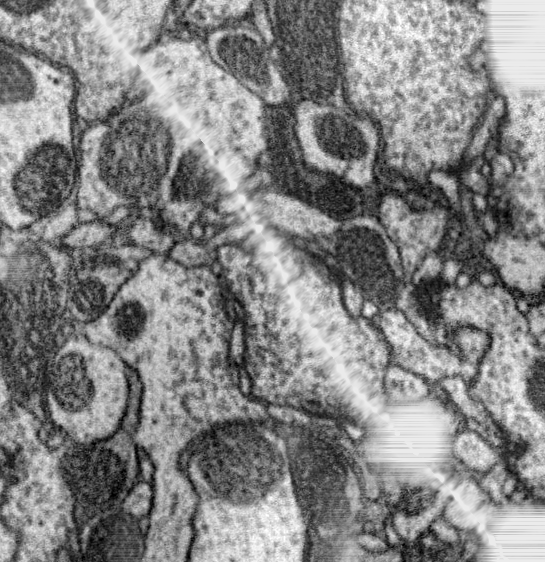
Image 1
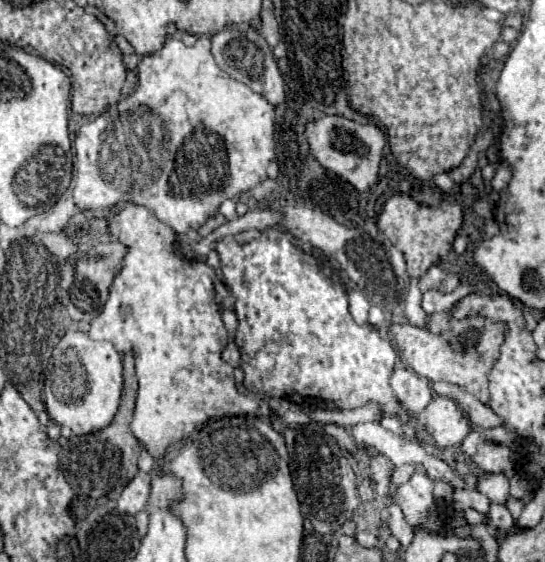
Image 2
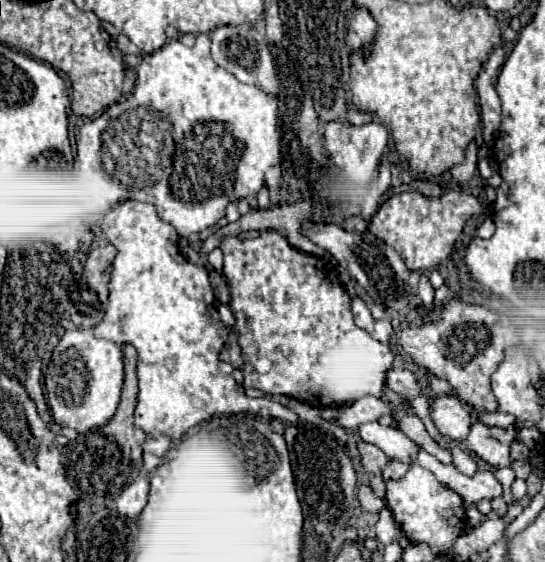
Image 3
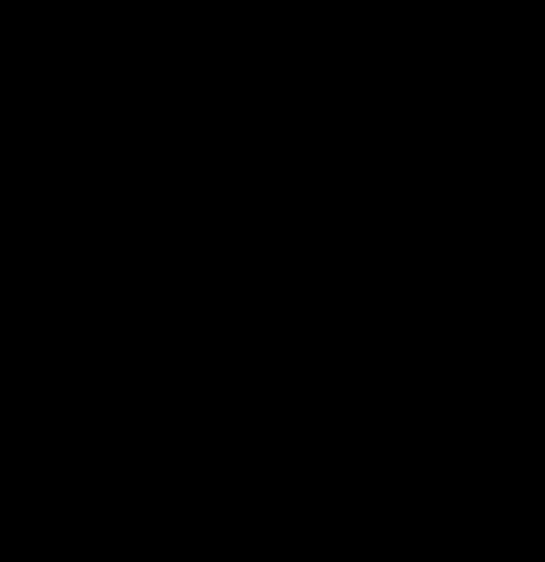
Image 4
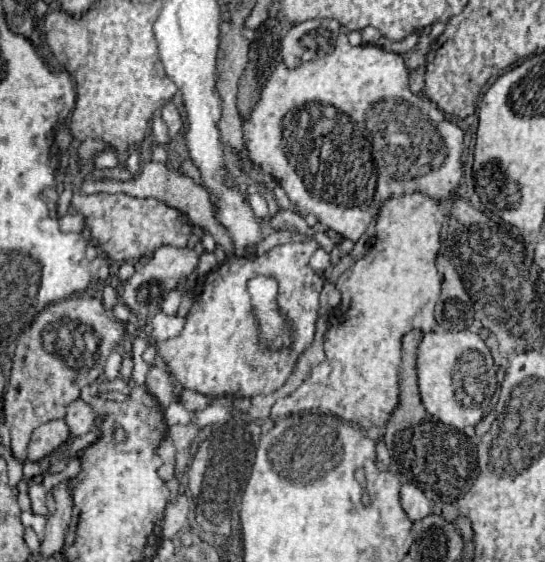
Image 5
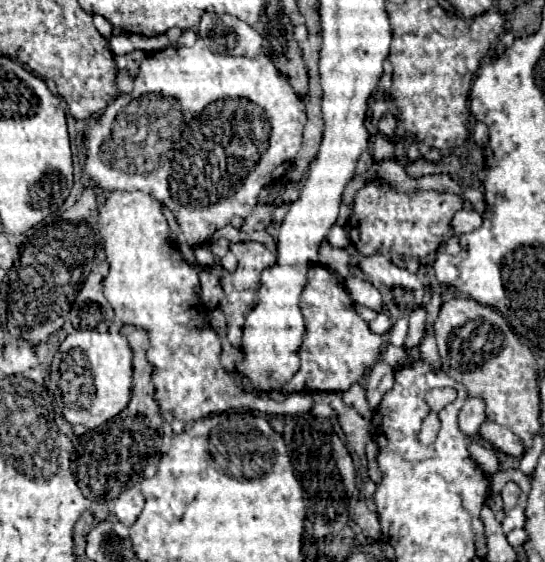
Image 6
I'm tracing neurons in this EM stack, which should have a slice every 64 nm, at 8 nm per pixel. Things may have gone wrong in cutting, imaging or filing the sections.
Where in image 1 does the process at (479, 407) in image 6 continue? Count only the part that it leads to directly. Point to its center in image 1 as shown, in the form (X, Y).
(306, 346)

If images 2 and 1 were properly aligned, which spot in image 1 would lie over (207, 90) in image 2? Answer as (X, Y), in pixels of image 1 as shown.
(202, 85)

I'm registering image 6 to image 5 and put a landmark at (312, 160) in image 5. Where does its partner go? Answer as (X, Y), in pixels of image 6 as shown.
(232, 160)

